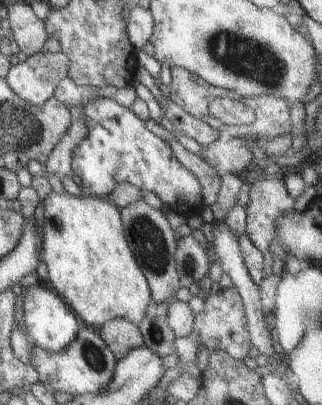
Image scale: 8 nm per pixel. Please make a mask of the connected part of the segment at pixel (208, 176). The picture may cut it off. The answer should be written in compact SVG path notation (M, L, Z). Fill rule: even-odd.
M178 140L168 142L168 144L178 163L198 180L201 187L201 205L211 206L216 201L219 192L221 175L198 154L189 152Z

